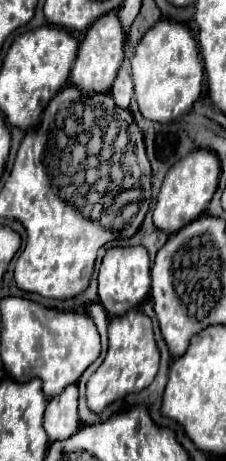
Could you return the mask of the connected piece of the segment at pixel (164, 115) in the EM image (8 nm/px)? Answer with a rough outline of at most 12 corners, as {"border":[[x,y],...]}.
{"border":[[163,19],[131,63],[141,115],[187,113],[203,63],[191,31]]}

